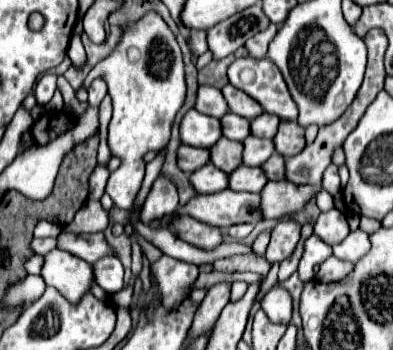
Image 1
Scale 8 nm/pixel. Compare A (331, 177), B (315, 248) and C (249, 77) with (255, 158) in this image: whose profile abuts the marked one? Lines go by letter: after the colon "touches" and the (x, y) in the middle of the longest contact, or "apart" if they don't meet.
A: apart
B: apart
C: apart

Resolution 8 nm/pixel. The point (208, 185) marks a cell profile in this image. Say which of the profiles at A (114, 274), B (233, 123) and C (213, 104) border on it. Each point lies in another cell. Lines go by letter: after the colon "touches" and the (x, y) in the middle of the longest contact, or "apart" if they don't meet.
A: apart
B: apart
C: apart

